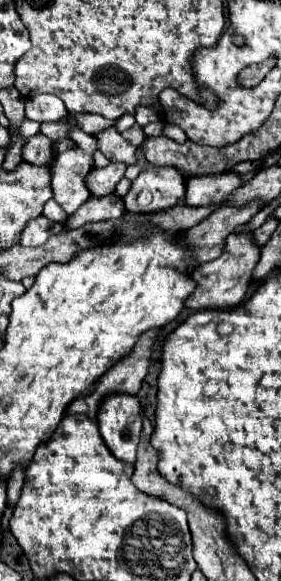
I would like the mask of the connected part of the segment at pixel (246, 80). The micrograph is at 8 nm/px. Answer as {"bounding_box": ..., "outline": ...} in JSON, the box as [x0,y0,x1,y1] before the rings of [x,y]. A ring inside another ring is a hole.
{"bounding_box":[239,64,263,88],"outline":[[[253,64],[253,66],[247,66],[239,72],[239,86],[245,86],[245,88],[253,88],[259,84],[259,78],[263,78],[263,64]]]}

